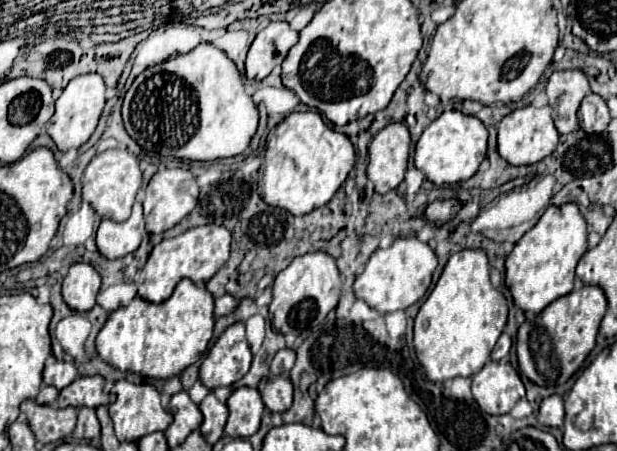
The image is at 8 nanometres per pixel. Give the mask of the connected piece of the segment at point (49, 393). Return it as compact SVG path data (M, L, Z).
M42 386L36 402L46 404L46 406L56 406L56 398L58 398L58 390L54 386Z

